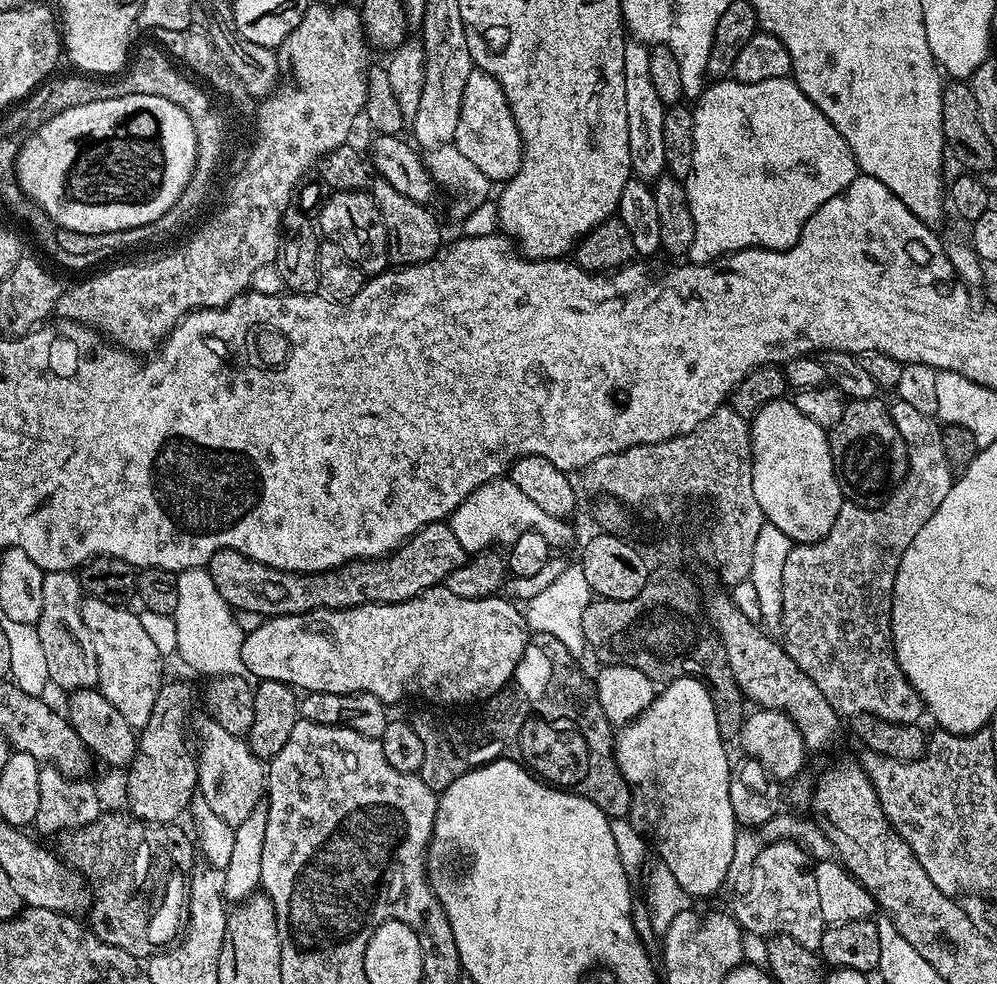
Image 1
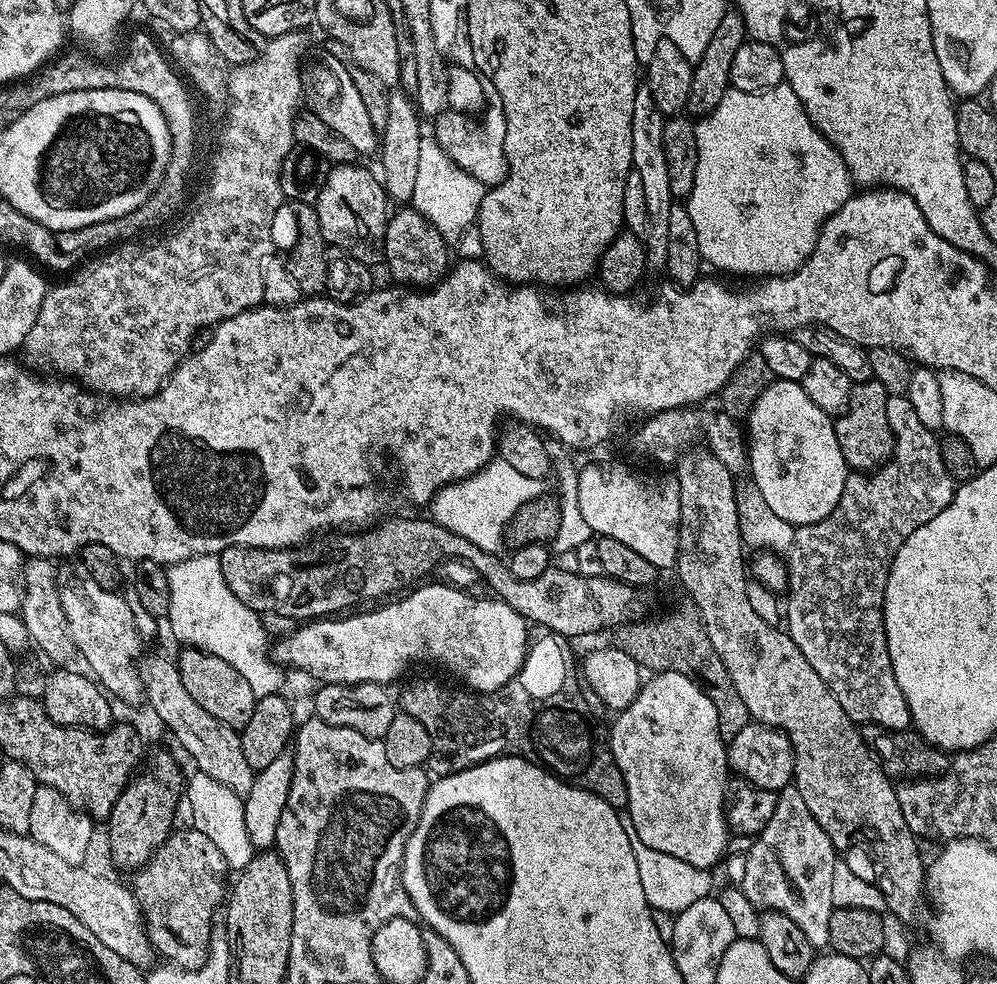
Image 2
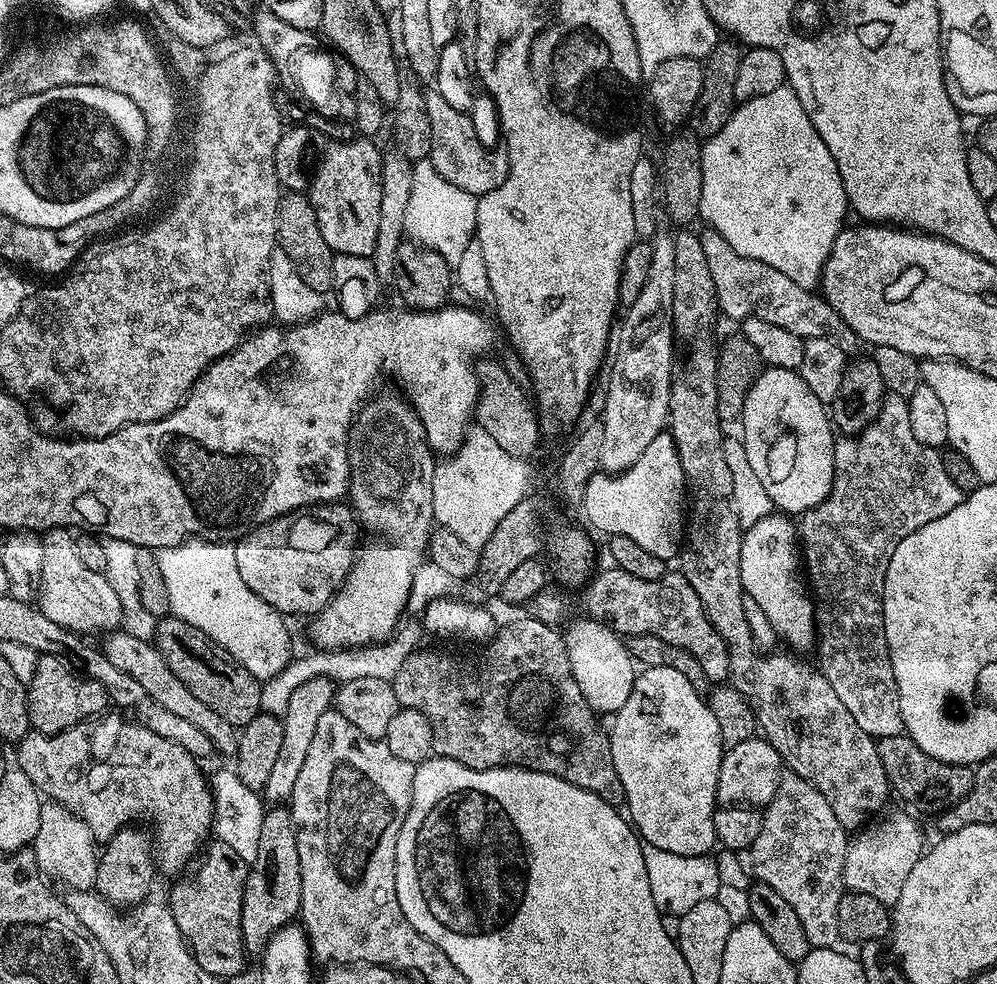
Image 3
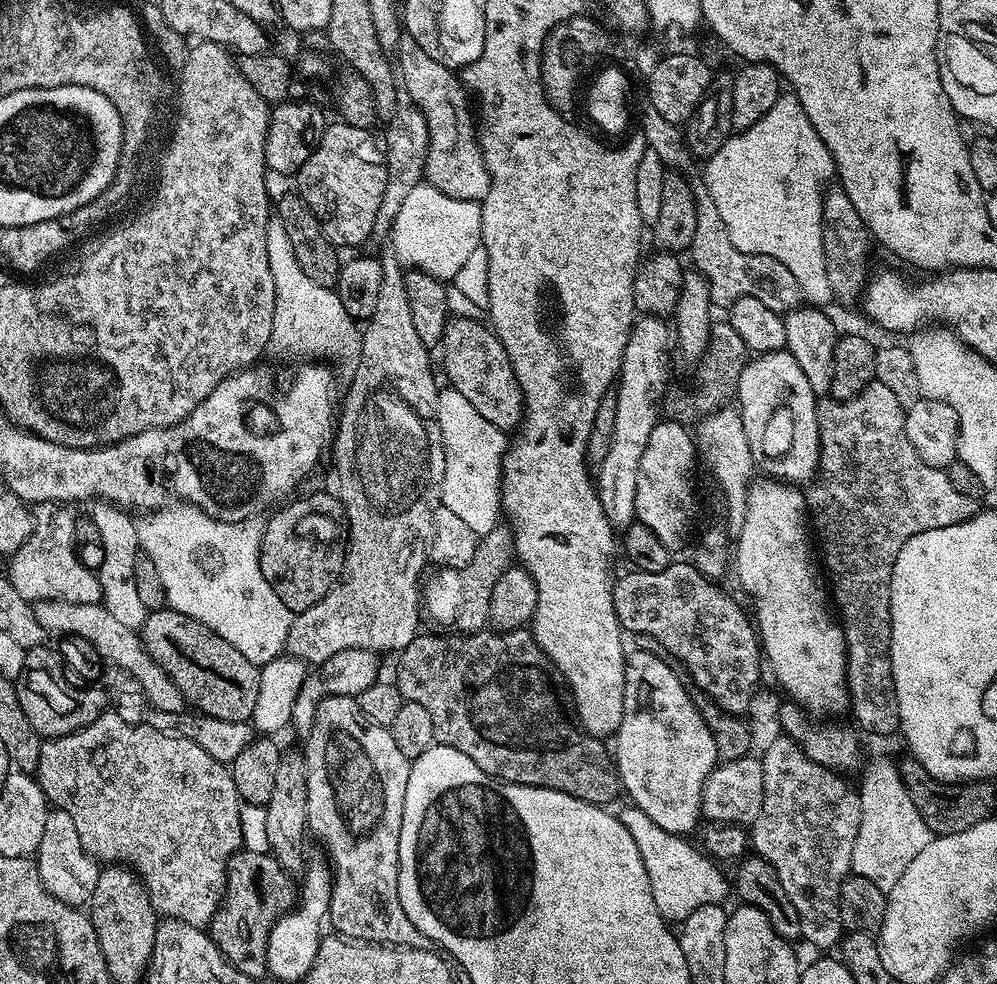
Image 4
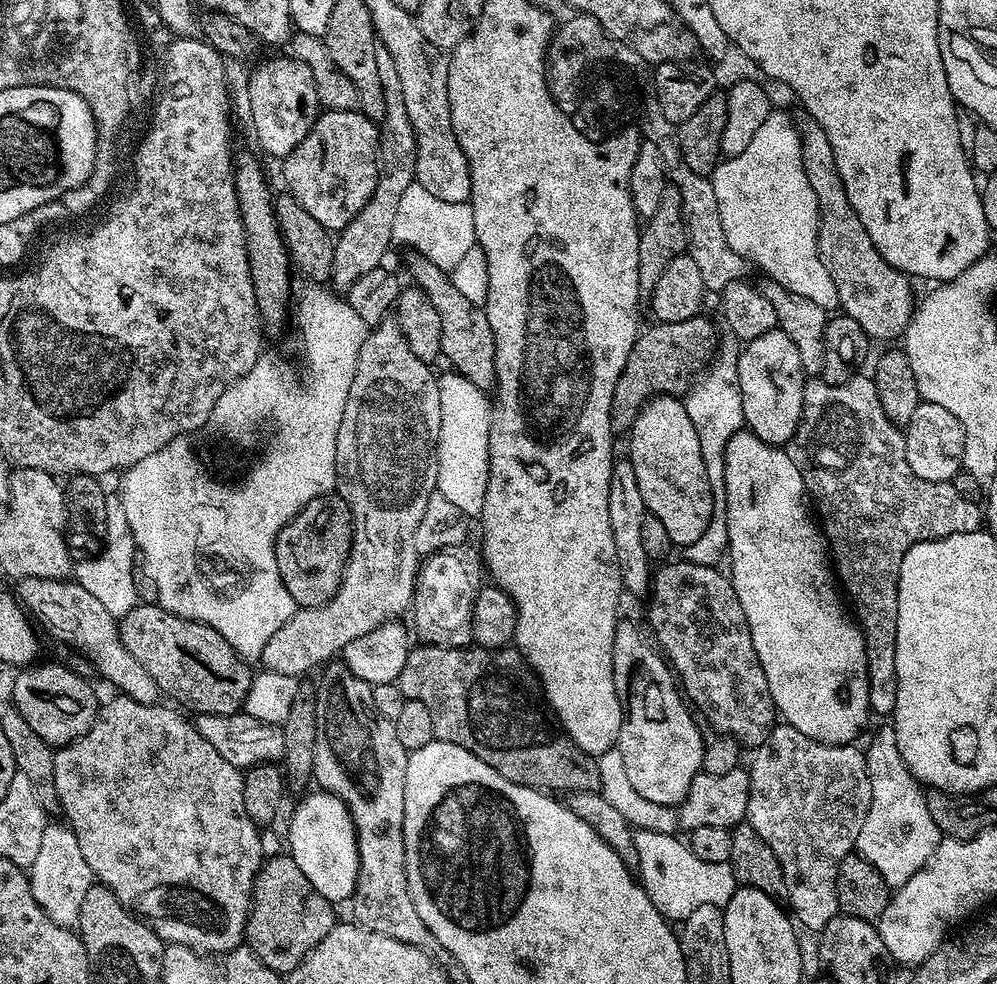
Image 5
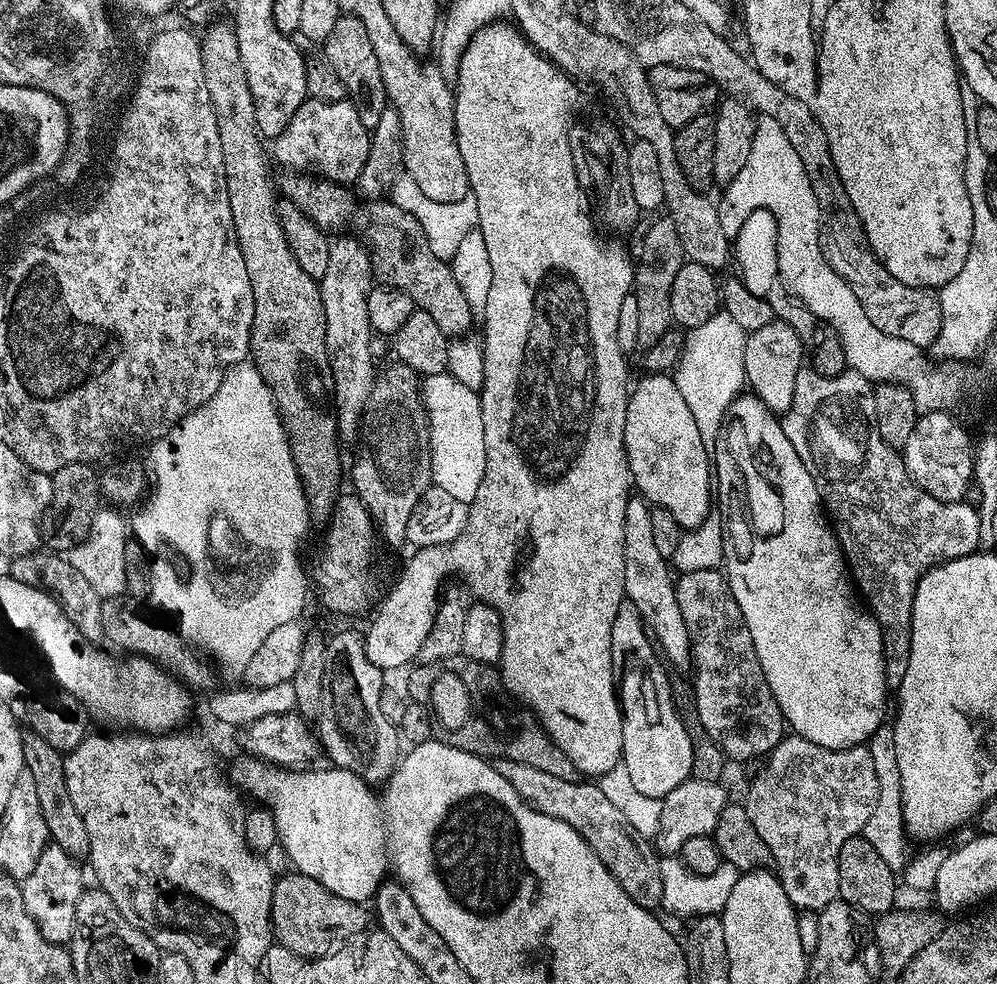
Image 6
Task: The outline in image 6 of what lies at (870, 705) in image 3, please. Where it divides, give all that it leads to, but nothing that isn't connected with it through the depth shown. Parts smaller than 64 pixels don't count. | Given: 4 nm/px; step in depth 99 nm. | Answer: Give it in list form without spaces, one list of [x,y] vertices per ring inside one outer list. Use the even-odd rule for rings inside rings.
[[[810,366],[801,367],[800,372],[794,378],[794,398],[792,399],[792,405],[788,407],[787,412],[783,413],[782,423],[786,430],[786,438],[790,438],[790,446],[794,446],[794,450],[798,450],[798,458],[802,458],[806,470],[810,470],[810,474],[818,486],[820,499],[826,509],[827,515],[830,517],[831,523],[834,525],[836,539],[840,541],[840,546],[844,550],[844,558],[850,569],[850,575],[855,587],[858,589],[859,595],[862,597],[868,611],[872,613],[872,617],[884,629],[884,665],[886,666],[886,678],[888,679],[889,689],[899,689],[902,678],[906,675],[906,662],[910,658],[912,603],[914,602],[914,594],[916,593],[916,584],[920,581],[920,577],[933,564],[943,564],[946,560],[953,560],[959,556],[968,556],[969,553],[977,551],[981,547],[979,542],[980,522],[977,509],[968,502],[934,498],[930,494],[926,494],[926,490],[922,490],[914,483],[904,465],[903,455],[897,449],[889,446],[882,438],[882,434],[878,434],[876,415],[874,414],[874,384],[873,381],[866,379],[860,372],[845,370],[839,372],[837,376],[823,376],[815,372]]]

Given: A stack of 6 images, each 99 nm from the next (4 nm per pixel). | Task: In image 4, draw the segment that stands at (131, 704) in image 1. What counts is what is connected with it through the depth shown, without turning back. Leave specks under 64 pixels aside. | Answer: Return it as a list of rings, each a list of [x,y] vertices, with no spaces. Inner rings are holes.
[[[41,504],[34,516],[32,536],[7,561],[6,575],[14,590],[29,602],[61,600],[79,604],[101,603],[100,577],[80,560],[78,520],[67,507]]]

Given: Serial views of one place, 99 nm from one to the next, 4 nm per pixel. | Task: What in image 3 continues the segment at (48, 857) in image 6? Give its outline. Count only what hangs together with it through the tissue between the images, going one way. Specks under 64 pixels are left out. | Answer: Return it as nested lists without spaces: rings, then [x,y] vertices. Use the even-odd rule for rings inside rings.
[[[55,802],[41,803],[34,851],[41,873],[45,877],[53,876],[58,883],[65,884],[65,889],[88,890],[95,885],[98,842],[94,834],[90,834],[90,826],[66,810],[66,806]]]

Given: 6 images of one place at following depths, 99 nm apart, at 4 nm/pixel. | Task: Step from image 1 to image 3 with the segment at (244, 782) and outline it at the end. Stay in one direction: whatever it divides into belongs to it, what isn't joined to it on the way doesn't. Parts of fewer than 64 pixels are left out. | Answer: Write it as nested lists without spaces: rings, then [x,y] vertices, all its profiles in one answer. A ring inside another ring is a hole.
[[[113,630],[107,633],[103,640],[102,651],[106,659],[114,662],[114,666],[118,666],[122,674],[130,674],[130,678],[138,681],[146,689],[146,694],[150,694],[150,698],[154,698],[154,702],[162,706],[162,710],[170,710],[178,714],[178,718],[183,718],[185,722],[198,726],[198,730],[202,730],[202,734],[210,738],[212,747],[217,753],[221,752],[228,758],[235,757],[237,729],[222,718],[218,718],[218,714],[214,714],[210,706],[204,705],[199,698],[194,698],[194,694],[190,694],[190,690],[186,690],[186,682],[182,682],[182,678],[178,678],[178,674],[174,674],[174,670],[166,666],[166,658],[162,658],[162,654],[156,649],[152,640],[134,638],[134,634],[123,630]]]

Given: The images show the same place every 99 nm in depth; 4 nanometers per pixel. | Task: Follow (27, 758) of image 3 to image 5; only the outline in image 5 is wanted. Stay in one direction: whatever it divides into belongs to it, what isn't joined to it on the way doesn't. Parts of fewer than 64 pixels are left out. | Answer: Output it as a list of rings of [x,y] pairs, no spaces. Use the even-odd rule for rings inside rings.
[[[123,694],[113,695],[113,700],[104,700],[96,712],[90,730],[82,738],[55,749],[54,786],[58,790],[60,812],[73,834],[78,838],[78,846],[90,866],[93,877],[99,883],[111,888],[112,893],[123,902],[124,907],[149,924],[165,945],[182,944],[201,954],[227,954],[241,947],[248,927],[248,912],[252,908],[252,887],[260,873],[260,866],[266,857],[260,841],[261,829],[246,814],[244,801],[244,772],[230,766],[218,750],[196,729],[195,723],[183,711],[175,707],[163,708],[163,703],[143,704]]]

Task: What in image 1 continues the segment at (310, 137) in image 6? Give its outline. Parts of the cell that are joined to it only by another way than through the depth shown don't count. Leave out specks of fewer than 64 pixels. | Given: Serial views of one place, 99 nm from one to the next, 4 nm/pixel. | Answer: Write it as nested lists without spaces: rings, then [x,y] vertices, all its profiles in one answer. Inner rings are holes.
[[[364,190],[333,191],[330,196],[318,211],[319,235],[334,242],[334,246],[342,246],[342,254],[346,254],[346,258],[350,258],[350,262],[358,265],[364,273],[379,274],[385,271],[389,267],[388,239],[376,200]]]

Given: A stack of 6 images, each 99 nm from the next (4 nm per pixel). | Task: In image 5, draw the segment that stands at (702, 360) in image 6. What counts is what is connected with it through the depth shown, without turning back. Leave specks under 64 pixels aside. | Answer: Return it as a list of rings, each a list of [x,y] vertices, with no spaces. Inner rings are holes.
[[[723,343],[713,355],[706,371],[699,377],[698,383],[689,388],[683,397],[686,414],[690,414],[690,422],[694,422],[694,430],[698,433],[698,442],[702,446],[702,462],[706,466],[712,495],[716,498],[724,495],[726,446],[730,438],[734,438],[734,434],[745,427],[744,392],[740,389],[740,372],[742,373],[741,353],[732,352],[731,346]]]

